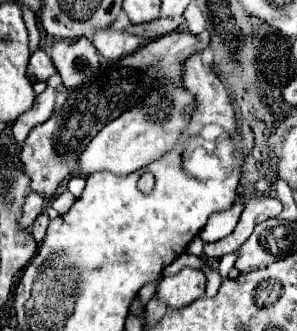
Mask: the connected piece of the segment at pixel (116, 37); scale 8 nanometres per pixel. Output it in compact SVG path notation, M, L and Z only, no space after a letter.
M106 26L106 28L94 32L92 44L106 60L120 60L120 58L136 52L142 46L142 38L138 38L126 30Z

